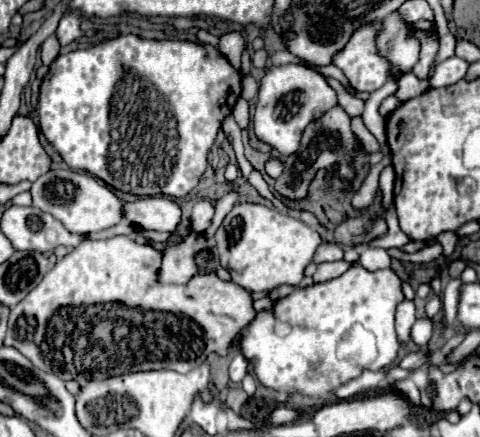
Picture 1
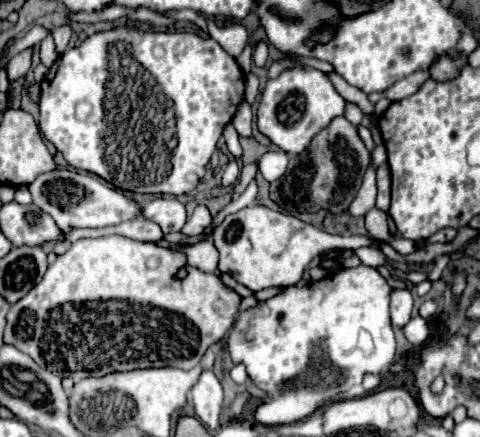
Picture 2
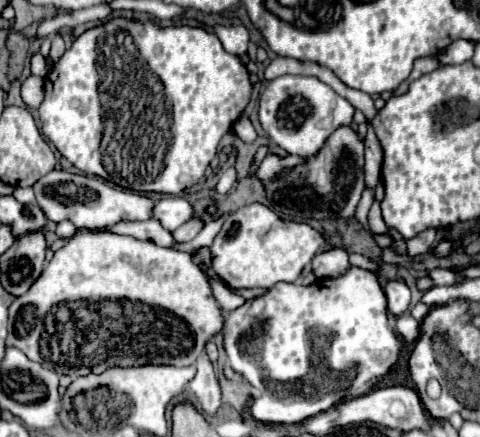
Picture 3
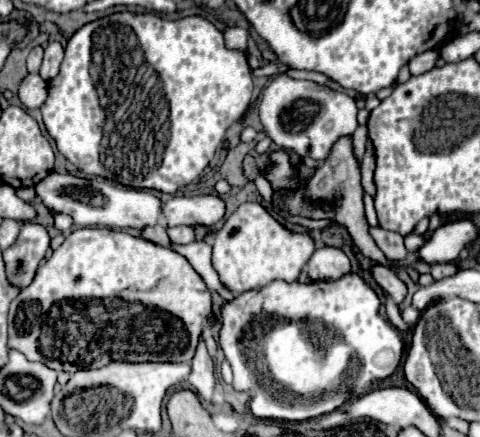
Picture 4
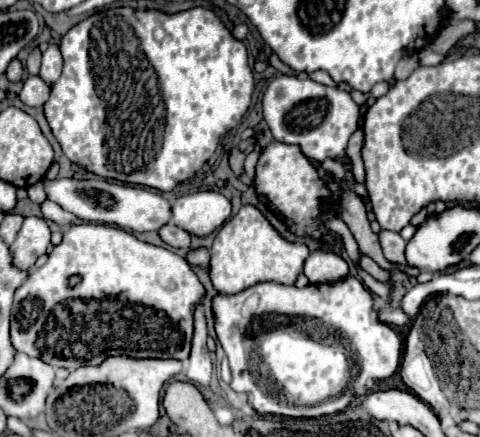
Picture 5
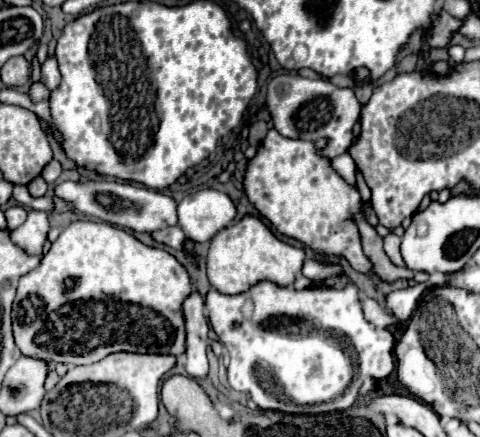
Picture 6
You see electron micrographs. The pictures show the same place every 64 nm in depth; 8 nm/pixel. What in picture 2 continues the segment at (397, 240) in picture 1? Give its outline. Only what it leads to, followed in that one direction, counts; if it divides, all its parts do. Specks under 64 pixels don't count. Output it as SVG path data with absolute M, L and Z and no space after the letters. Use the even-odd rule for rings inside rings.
M262 204L246 206L234 214L228 214L222 224L212 232L214 246L220 254L220 272L230 272L234 280L254 292L272 286L292 286L302 280L306 266L322 252L330 248L358 250L368 247L368 236L332 236L314 228L294 216L274 212Z

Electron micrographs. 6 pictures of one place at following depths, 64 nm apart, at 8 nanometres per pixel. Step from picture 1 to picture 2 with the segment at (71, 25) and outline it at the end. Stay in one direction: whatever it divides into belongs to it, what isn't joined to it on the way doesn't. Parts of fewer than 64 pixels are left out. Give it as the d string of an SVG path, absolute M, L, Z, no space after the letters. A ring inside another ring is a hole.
M62 24L58 28L52 30L52 36L54 36L54 42L56 42L56 50L58 52L64 52L70 38L72 38L72 26L70 24Z

